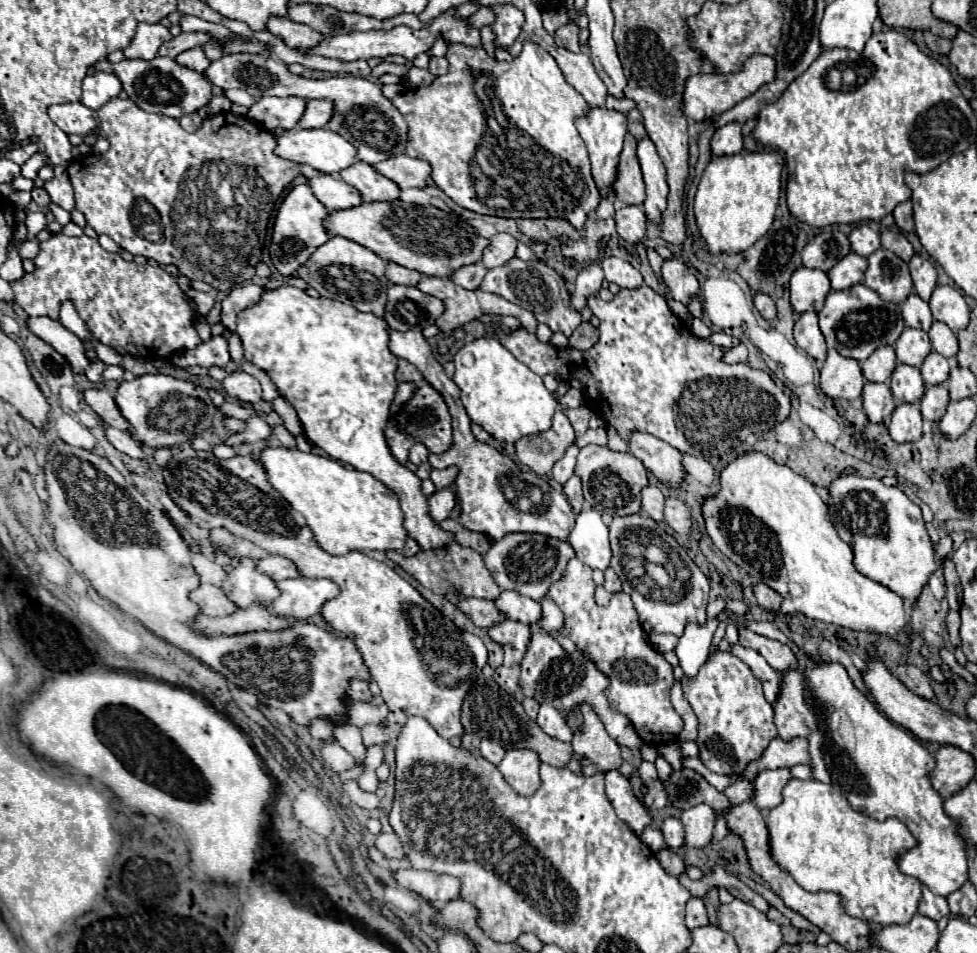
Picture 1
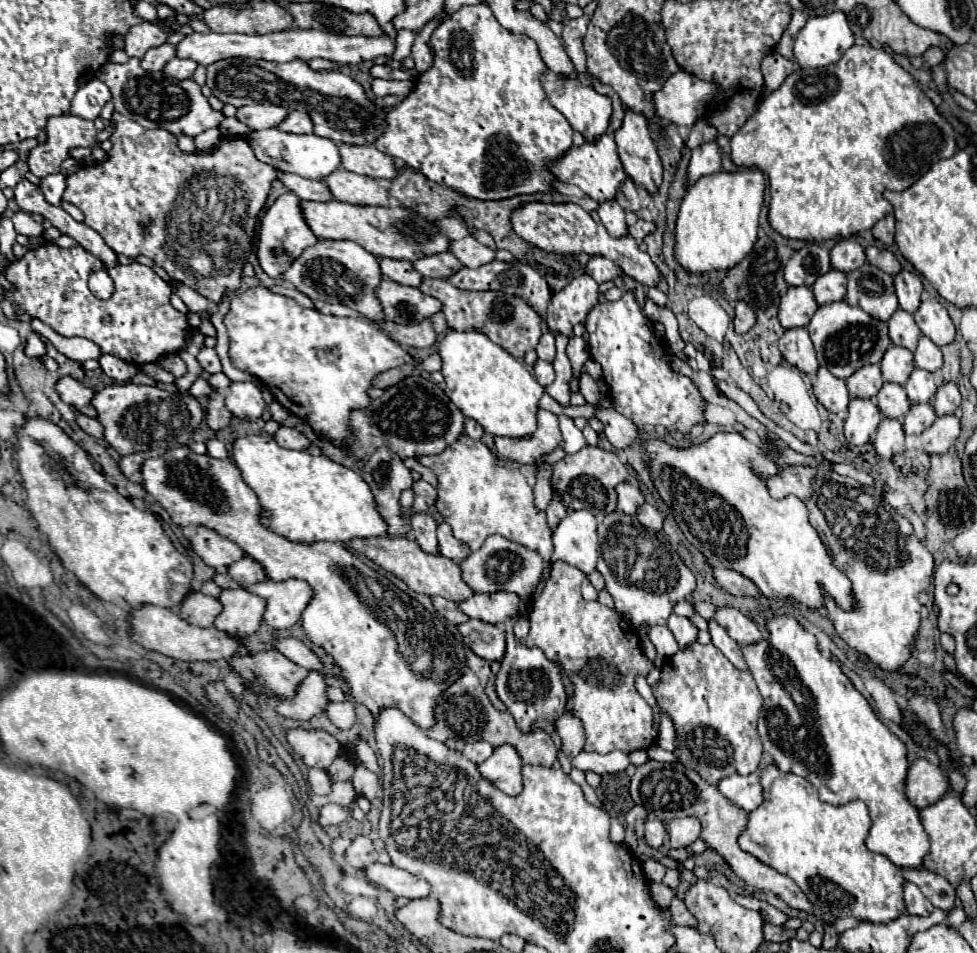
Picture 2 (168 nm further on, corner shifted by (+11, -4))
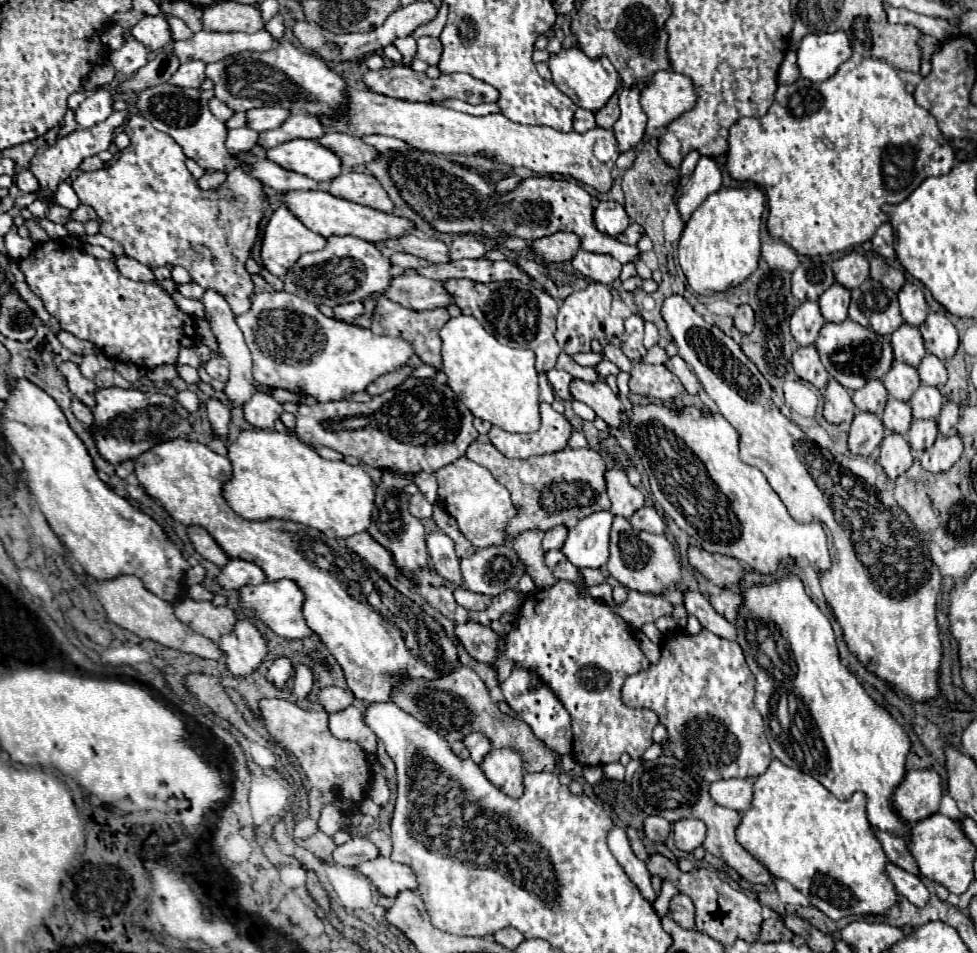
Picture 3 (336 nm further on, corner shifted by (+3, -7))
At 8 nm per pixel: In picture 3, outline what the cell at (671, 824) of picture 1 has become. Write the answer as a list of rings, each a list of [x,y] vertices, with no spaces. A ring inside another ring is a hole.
[[[652,815],[644,819],[644,835],[654,843],[664,843],[670,831],[672,831],[672,825],[662,817]]]

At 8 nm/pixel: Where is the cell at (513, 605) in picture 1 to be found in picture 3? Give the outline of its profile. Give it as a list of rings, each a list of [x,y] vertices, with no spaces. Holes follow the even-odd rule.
[[[460,587],[454,589],[454,597],[456,597],[456,603],[468,611],[484,611],[492,605],[492,597],[484,597],[480,593],[472,593],[472,591],[466,591]]]

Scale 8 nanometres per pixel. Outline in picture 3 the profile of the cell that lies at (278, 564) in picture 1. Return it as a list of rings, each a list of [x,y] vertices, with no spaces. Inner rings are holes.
[[[230,559],[230,563],[226,567],[222,567],[222,571],[218,575],[218,583],[226,589],[240,589],[248,583],[258,585],[264,581],[266,581],[266,575],[262,573],[262,569],[244,559]]]

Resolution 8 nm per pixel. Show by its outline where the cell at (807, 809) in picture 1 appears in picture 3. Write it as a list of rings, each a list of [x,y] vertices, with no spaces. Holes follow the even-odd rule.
[[[774,759],[766,773],[754,781],[752,807],[748,813],[742,813],[736,837],[738,843],[752,857],[764,863],[774,877],[790,881],[798,891],[802,891],[802,895],[808,897],[814,907],[834,921],[848,915],[884,915],[894,905],[898,905],[896,887],[886,873],[888,857],[884,857],[884,849],[880,849],[880,841],[876,841],[876,835],[866,819],[864,793],[854,793],[848,801],[840,801],[832,797],[832,793],[824,789],[812,775],[800,773],[798,769]]]

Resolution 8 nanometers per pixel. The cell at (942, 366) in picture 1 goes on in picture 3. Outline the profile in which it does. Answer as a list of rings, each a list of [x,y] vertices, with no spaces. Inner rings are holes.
[[[920,385],[910,399],[912,415],[914,419],[936,419],[942,409],[942,403],[944,403],[944,397],[938,387]]]

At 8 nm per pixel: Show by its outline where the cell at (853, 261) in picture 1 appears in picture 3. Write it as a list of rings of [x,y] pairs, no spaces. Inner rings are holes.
[[[834,283],[820,295],[818,305],[826,321],[844,321],[848,317],[850,291],[840,283]]]

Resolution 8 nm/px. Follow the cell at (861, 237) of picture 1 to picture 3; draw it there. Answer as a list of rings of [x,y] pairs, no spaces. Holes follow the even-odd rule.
[[[850,251],[844,257],[836,259],[832,263],[832,269],[834,269],[836,281],[846,289],[856,289],[856,285],[862,285],[862,281],[868,279],[870,275],[870,265],[866,257],[858,251]]]

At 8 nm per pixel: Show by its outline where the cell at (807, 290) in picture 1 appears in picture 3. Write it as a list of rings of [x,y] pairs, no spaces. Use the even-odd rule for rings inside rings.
[[[816,301],[800,303],[790,317],[790,329],[798,345],[812,345],[818,337],[820,325],[824,325],[824,317]]]

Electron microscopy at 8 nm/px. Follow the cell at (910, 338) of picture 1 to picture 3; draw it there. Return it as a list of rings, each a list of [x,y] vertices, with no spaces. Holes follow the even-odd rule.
[[[894,361],[882,381],[884,381],[884,387],[888,389],[890,397],[896,397],[900,401],[910,401],[912,393],[920,387],[918,369],[904,361]]]

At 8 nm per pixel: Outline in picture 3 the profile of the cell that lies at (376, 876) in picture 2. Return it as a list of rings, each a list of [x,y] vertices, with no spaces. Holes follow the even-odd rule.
[[[376,857],[372,861],[366,861],[364,865],[358,865],[360,873],[364,873],[384,897],[394,899],[400,891],[416,891],[418,881],[412,869],[408,865],[390,861],[386,857]]]

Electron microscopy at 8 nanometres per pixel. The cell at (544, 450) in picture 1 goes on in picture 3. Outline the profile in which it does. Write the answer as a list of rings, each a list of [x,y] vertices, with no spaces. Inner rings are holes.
[[[548,403],[540,405],[542,425],[536,433],[528,435],[516,435],[502,431],[498,427],[492,427],[488,437],[492,445],[512,459],[528,459],[534,455],[546,455],[562,451],[568,445],[568,439],[572,435],[572,425],[568,419],[560,413],[556,413]]]

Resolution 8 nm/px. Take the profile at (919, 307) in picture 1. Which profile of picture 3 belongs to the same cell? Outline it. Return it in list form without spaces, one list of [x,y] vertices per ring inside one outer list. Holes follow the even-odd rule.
[[[902,323],[892,333],[892,349],[894,349],[894,357],[898,361],[906,361],[908,365],[914,365],[914,367],[918,367],[922,357],[926,355],[924,339],[922,339],[918,327],[912,327],[908,323]]]

